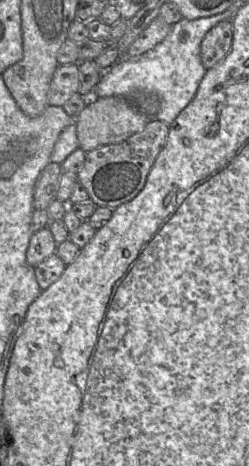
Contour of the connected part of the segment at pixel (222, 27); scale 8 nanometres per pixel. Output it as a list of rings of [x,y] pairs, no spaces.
[[[231,20],[219,22],[204,36],[200,57],[206,70],[221,62],[231,49],[233,39],[233,24]]]

